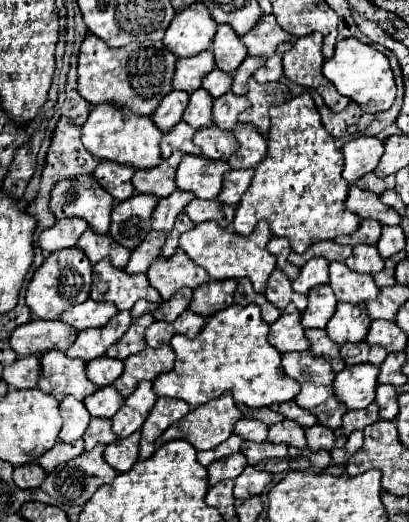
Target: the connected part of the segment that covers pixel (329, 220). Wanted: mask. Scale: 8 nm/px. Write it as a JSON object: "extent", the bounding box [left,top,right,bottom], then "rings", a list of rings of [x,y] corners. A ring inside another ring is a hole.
{"extent":[236,93,360,253],"rings":[[[310,93],[272,107],[270,121],[272,127],[266,135],[268,155],[256,165],[252,183],[236,207],[236,233],[250,235],[256,223],[266,219],[270,221],[272,233],[290,239],[290,247],[296,253],[304,253],[312,243],[354,233],[360,225],[360,217],[350,213],[344,205],[350,187],[348,181],[342,179],[344,157],[334,137],[322,127]]]}

